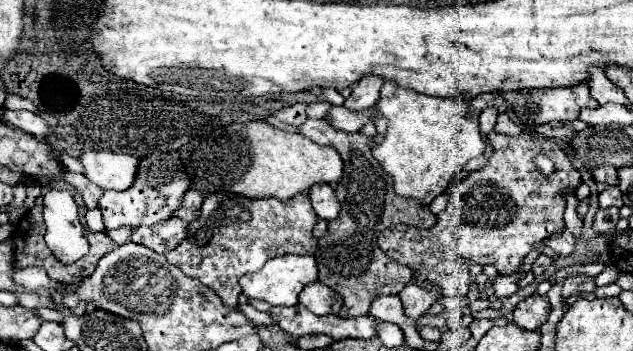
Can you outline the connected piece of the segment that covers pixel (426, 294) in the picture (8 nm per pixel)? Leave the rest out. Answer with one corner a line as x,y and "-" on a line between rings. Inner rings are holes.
410,280
404,290
400,292
402,298
402,306
404,306
404,314
418,320
422,314
428,312
428,308
436,302
436,298
440,298
442,292
436,284
428,282
428,284
420,284
416,280

